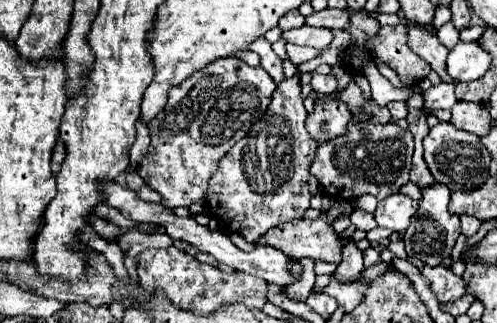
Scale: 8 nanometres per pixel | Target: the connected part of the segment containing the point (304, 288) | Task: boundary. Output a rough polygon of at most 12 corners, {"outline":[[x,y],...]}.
{"outline":[[300,259],[300,281],[285,288],[289,299],[304,302],[315,283],[314,261]]}

